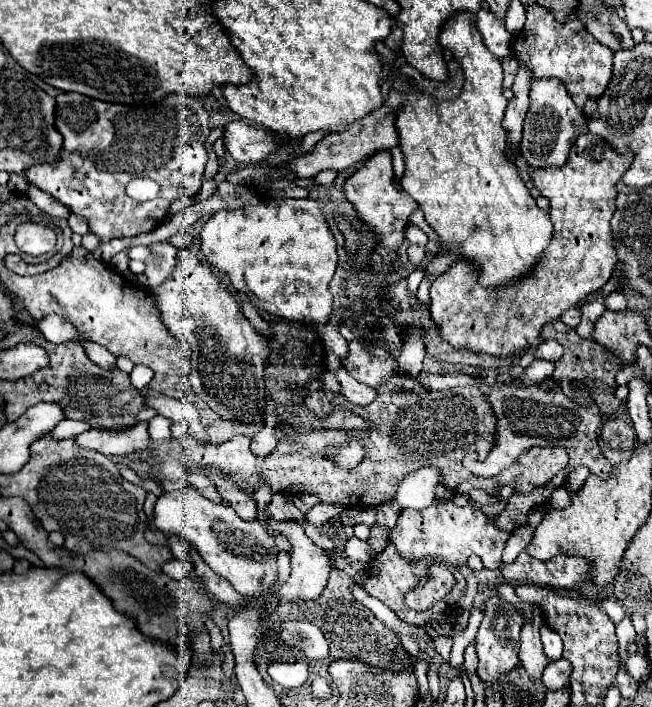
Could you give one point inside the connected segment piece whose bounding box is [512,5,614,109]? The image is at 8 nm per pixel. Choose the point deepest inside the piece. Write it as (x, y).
(553, 50)

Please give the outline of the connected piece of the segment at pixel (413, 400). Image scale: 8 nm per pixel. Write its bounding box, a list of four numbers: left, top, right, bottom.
[124,375,504,509]

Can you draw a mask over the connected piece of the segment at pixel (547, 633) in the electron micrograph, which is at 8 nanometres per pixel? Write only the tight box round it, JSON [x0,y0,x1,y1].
[540,625,562,661]

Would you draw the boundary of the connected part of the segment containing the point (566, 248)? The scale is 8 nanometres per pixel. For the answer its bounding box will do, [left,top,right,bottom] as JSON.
[430,133,632,361]

